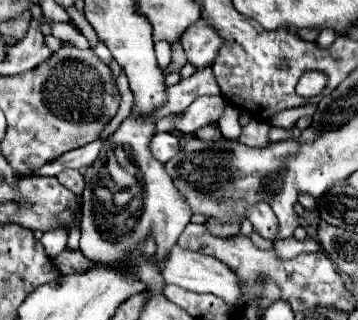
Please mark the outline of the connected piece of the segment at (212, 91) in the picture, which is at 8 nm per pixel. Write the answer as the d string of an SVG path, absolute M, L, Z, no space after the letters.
M212 66L198 70L194 76L180 80L178 84L168 88L168 102L156 112L156 118L164 118L168 114L184 112L198 96L218 96L220 88L214 78Z

